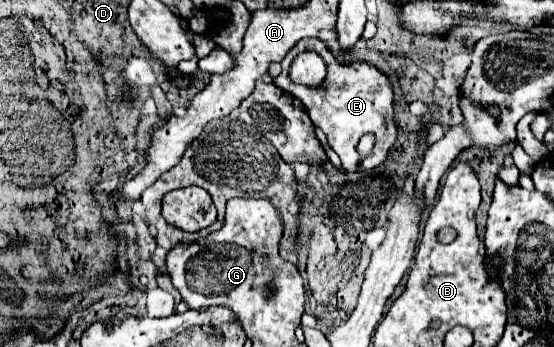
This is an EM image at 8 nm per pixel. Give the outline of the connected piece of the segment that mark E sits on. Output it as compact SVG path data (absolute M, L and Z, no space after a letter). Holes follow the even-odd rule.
M301 39L301 41L297 41L295 49L291 49L285 55L281 65L283 65L283 71L281 71L281 75L277 75L273 79L273 83L279 89L297 97L305 105L311 121L327 135L327 143L339 155L345 171L373 169L387 159L389 151L393 149L393 145L397 141L399 129L397 129L397 123L391 117L393 115L393 87L389 83L389 77L383 71L379 71L377 67L373 67L365 61L353 61L353 63L337 61L321 39ZM305 49L321 53L325 63L329 65L329 75L325 77L323 89L297 89L295 83L289 81L289 65ZM367 131L375 133L375 137L377 137L375 149L373 149L371 157L359 159L359 155L355 153L355 145L357 145L359 137L365 135Z

